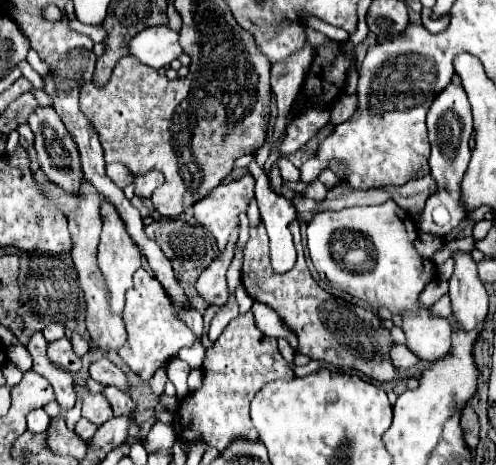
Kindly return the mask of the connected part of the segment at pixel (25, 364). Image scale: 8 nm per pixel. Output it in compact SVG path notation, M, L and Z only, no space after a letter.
M13 344L7 347L9 361L14 363L23 373L31 370L33 361L29 352L21 344Z

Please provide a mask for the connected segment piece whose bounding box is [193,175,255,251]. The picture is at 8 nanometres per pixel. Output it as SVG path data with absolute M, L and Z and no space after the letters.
M243 175L241 179L221 183L219 187L215 187L213 193L195 203L195 221L199 221L213 233L219 251L225 251L231 231L239 225L239 213L247 211L253 189L253 175Z

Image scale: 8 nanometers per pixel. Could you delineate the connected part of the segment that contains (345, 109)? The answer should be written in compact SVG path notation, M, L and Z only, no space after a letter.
M343 93L331 107L331 117L329 117L329 123L333 125L339 125L343 123L345 119L349 119L353 115L353 111L357 109L357 97L355 95L349 95L349 93Z

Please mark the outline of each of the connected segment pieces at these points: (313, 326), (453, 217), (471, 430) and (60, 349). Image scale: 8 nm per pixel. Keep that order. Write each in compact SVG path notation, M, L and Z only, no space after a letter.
M297 221L290 223L290 231L297 247L297 263L291 271L277 275L269 265L269 239L263 222L250 230L250 238L243 247L243 277L241 277L249 297L277 311L283 323L299 337L299 353L335 365L339 369L359 371L367 379L375 379L379 383L393 381L395 367L389 359L389 347L393 343L389 331L381 327L379 315L365 307L341 299L337 301L337 297L323 291L311 277L309 267L305 263Z
M449 83L433 101L429 113L427 113L427 131L429 131L429 143L431 143L431 175L435 177L439 189L435 195L427 199L427 205L423 209L423 219L419 219L419 231L431 233L431 235L449 235L461 219L467 215L465 207L461 207L459 201L459 185L467 171L471 149L469 149L469 137L473 133L473 117L471 117L471 105L467 101L467 95L461 85Z
M465 407L463 409L463 415L461 415L461 427L465 431L465 441L471 449L477 447L479 443L479 419L477 419L477 413L473 411L473 407Z
M67 337L49 343L47 357L49 357L57 367L61 367L61 369L65 369L65 371L79 371L79 369L81 369L81 359L75 355L75 351L73 351L73 347L71 347L71 341L69 341Z

